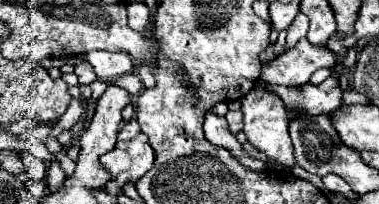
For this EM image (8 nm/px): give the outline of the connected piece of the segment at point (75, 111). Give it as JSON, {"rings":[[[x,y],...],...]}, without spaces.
{"rings":[[[72,98],[67,111],[59,121],[54,124],[48,137],[57,139],[57,136],[62,131],[71,129],[72,126],[81,119],[82,115],[82,101],[80,99]]]}

